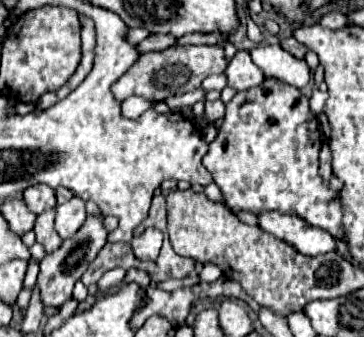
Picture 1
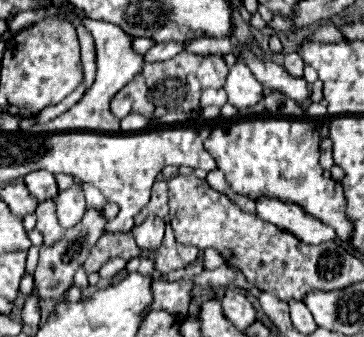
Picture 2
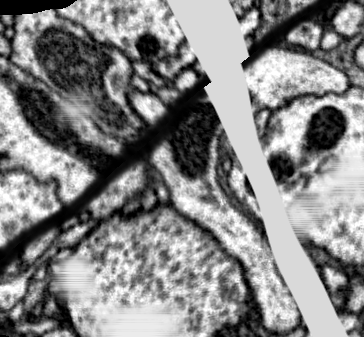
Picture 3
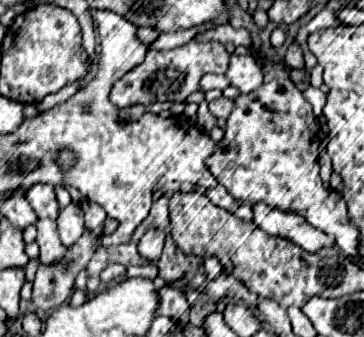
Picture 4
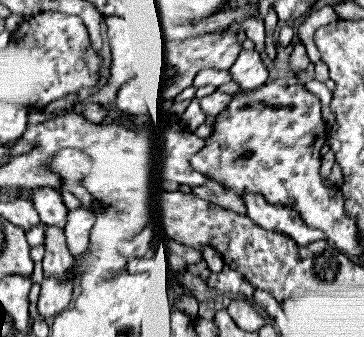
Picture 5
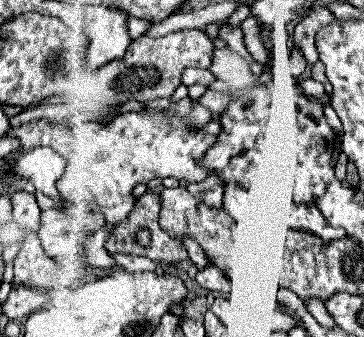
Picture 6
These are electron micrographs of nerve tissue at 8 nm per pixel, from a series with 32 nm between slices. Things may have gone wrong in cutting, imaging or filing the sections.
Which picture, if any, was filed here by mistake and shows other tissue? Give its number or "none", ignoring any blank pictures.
3

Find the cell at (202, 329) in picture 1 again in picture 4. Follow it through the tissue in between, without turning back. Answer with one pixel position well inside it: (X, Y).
(219, 336)

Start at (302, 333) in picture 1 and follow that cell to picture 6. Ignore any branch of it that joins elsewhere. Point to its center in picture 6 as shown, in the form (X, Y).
(318, 309)

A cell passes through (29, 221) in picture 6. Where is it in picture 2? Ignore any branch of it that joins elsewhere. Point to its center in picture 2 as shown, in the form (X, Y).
(42, 184)

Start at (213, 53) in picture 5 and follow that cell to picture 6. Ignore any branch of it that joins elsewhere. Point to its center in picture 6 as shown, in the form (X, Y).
(151, 70)

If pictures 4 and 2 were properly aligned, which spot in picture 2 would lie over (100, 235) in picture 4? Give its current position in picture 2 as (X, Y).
(101, 222)

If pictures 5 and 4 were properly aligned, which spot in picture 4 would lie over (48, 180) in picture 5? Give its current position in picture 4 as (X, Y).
(45, 175)

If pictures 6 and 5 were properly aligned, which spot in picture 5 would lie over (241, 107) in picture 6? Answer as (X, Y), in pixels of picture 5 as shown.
(244, 109)

